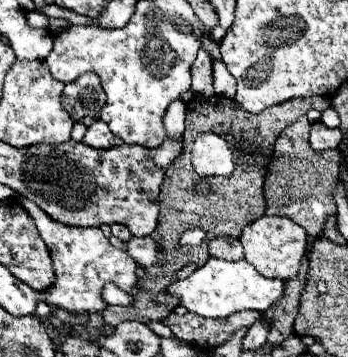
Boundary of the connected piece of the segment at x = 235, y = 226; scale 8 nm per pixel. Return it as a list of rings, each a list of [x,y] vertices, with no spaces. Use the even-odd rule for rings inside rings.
[[[193,95],[193,99],[187,103],[187,127],[183,135],[183,151],[181,155],[167,167],[165,179],[161,185],[161,213],[157,229],[151,233],[151,237],[163,247],[169,257],[165,257],[165,263],[159,263],[159,267],[147,269],[147,279],[139,279],[139,285],[143,291],[151,289],[151,295],[161,295],[167,287],[167,283],[175,281],[175,271],[189,263],[203,265],[209,259],[208,242],[219,235],[239,237],[243,229],[259,219],[265,213],[265,199],[263,199],[263,179],[267,173],[267,165],[273,155],[273,143],[281,135],[285,127],[295,123],[301,115],[305,115],[311,109],[325,111],[331,103],[323,95],[307,97],[307,99],[289,99],[287,103],[279,103],[275,107],[267,107],[267,111],[261,113],[249,113],[245,109],[237,109],[235,101],[229,97],[201,97]],[[201,133],[217,133],[223,139],[229,141],[229,145],[235,145],[235,169],[229,177],[199,177],[191,165],[191,147],[197,135]],[[187,229],[201,229],[205,231],[205,241],[197,247],[187,247],[179,243],[181,235]]]

